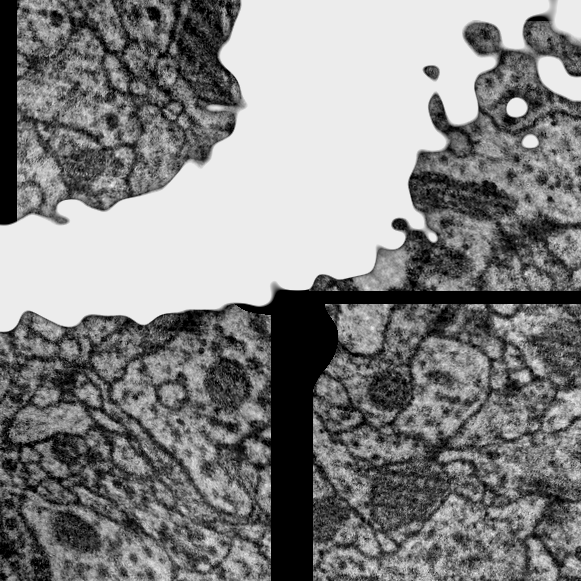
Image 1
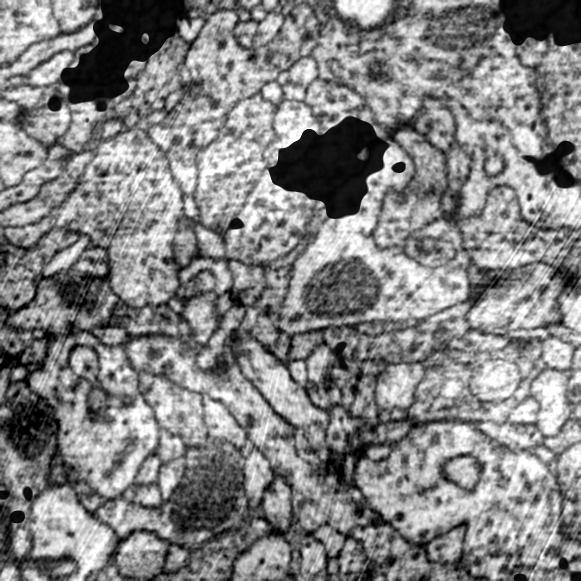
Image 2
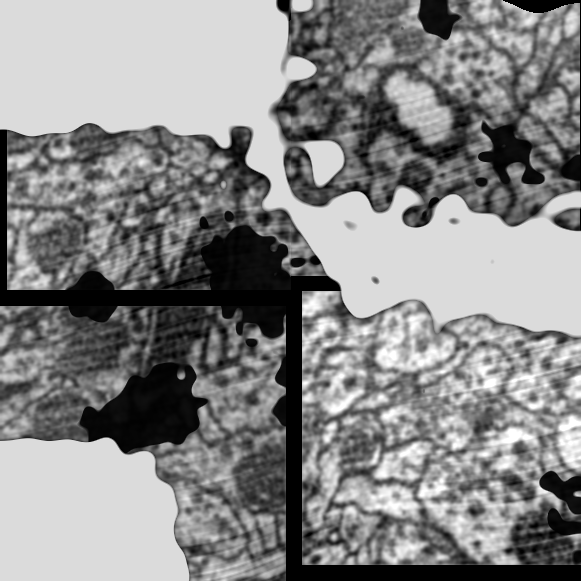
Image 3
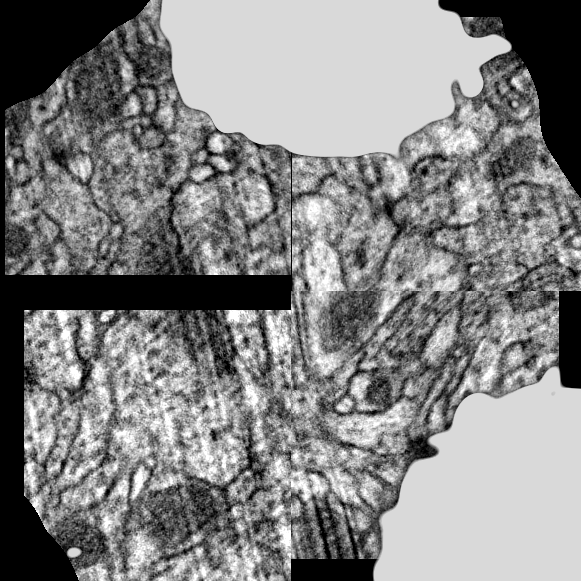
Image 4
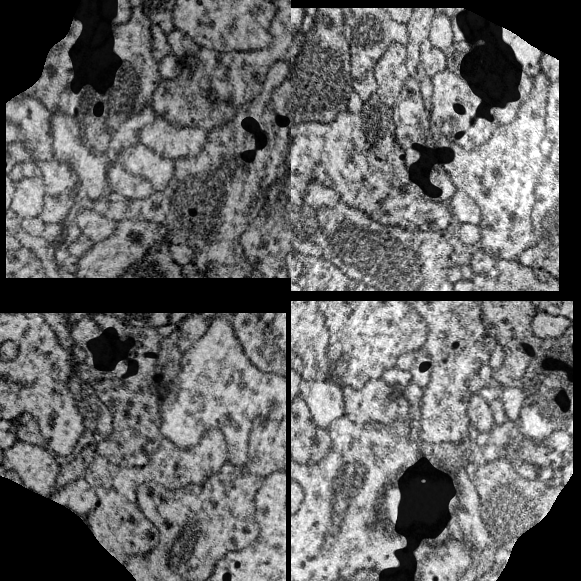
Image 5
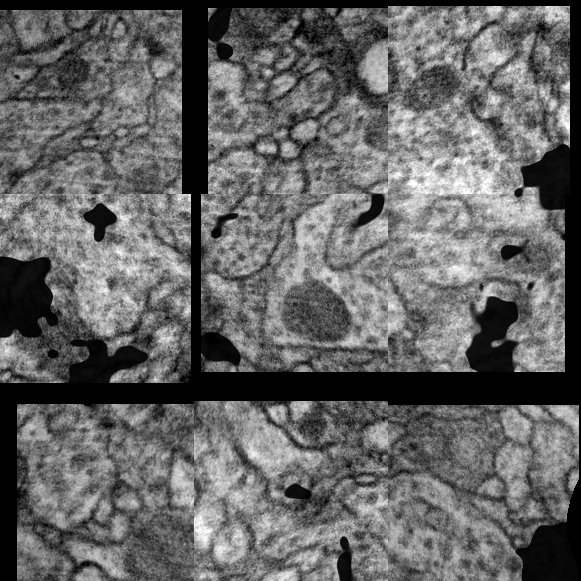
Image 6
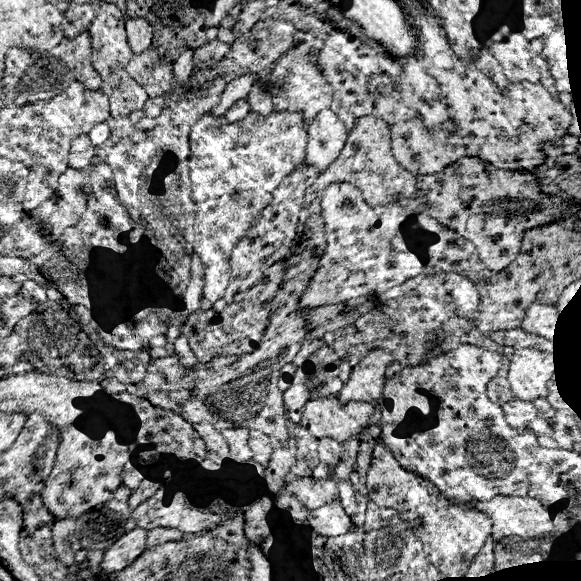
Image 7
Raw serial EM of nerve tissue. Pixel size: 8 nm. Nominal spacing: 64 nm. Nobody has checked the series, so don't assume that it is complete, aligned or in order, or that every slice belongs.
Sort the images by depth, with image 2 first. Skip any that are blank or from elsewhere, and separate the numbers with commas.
2, 6, 4, 1, 5, 7, 3

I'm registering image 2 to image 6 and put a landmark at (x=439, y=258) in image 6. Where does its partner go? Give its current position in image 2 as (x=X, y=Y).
(x=497, y=243)

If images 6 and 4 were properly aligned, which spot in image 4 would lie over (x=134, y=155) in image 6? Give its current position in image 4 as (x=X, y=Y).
(x=131, y=256)

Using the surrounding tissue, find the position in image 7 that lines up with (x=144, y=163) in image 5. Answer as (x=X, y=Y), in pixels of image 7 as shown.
(x=242, y=449)

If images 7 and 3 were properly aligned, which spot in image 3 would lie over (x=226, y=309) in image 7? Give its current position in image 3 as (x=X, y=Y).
(x=246, y=376)

